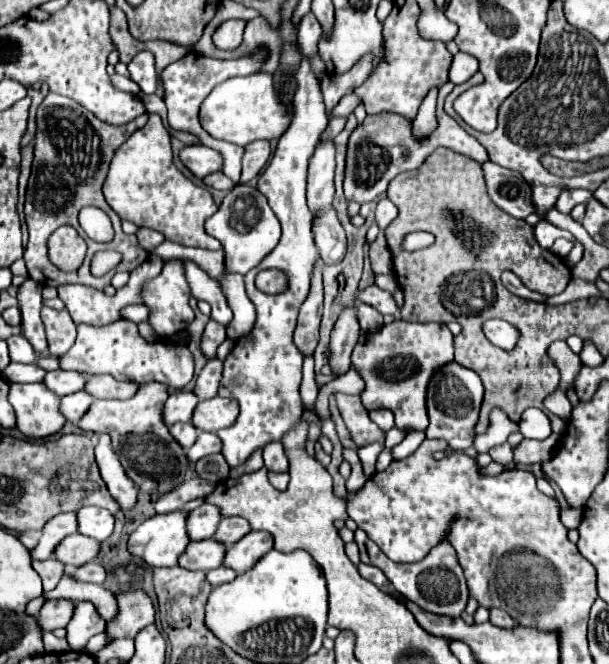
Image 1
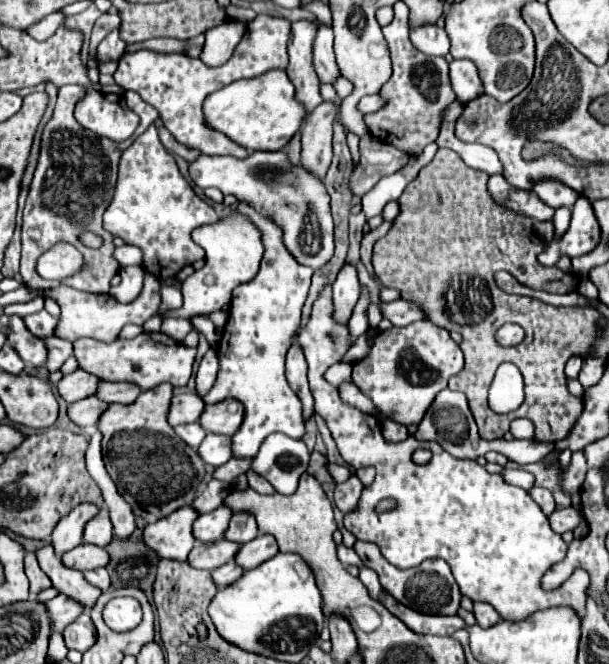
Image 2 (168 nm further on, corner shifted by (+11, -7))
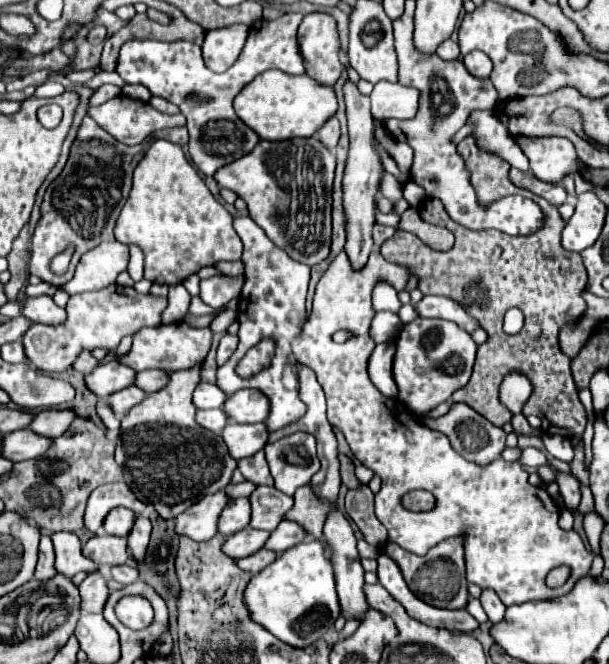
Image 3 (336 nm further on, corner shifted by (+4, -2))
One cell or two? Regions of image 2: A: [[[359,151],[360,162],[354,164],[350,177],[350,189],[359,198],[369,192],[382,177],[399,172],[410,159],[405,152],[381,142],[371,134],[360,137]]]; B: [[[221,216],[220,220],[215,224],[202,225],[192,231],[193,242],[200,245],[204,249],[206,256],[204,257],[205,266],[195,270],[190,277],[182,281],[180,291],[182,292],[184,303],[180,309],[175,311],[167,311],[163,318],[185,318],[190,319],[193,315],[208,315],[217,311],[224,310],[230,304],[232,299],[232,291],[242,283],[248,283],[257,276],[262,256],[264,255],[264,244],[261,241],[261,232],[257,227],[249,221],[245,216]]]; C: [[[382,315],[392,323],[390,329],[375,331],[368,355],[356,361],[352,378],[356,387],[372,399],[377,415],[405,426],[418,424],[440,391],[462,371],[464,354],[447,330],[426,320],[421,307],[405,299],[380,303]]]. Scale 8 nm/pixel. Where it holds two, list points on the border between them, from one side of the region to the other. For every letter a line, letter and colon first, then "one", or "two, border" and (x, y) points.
A: one
B: one
C: two, border (425, 320), (414, 320), (403, 326), (392, 326)

